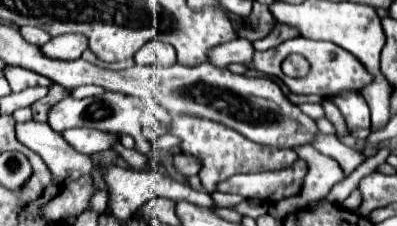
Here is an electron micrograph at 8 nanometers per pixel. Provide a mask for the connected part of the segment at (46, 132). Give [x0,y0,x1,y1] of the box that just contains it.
[16,120,94,186]

